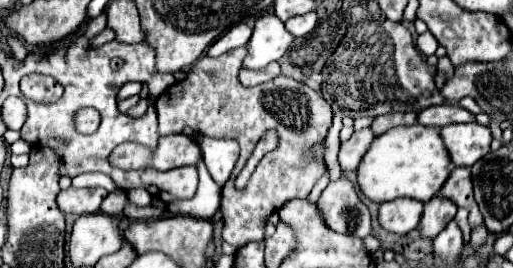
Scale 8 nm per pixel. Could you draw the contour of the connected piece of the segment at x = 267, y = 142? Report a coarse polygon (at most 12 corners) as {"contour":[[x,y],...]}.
{"contour":[[277,131],[259,139],[251,159],[239,173],[239,189],[247,185],[261,157],[279,145]]}

